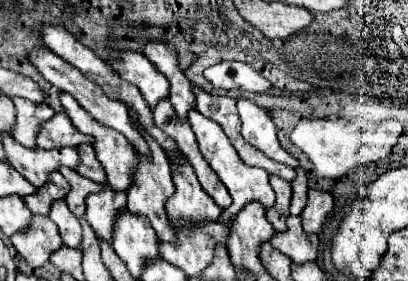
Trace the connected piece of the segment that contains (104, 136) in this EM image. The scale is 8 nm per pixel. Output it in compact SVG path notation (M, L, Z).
M62 93L62 95L60 95L60 101L62 101L62 105L64 105L66 115L68 115L70 121L76 125L76 129L80 129L82 133L94 137L96 157L98 157L98 161L102 161L102 165L104 165L104 169L106 169L110 189L114 189L114 191L118 191L118 193L120 193L120 191L126 193L126 189L130 189L130 185L134 183L134 171L136 171L136 165L138 165L138 155L134 153L132 145L126 141L126 137L124 137L122 133L118 133L118 131L114 131L114 129L110 129L110 127L104 127L104 125L100 125L98 121L94 121L94 119L76 103L76 99L74 99L72 95Z

